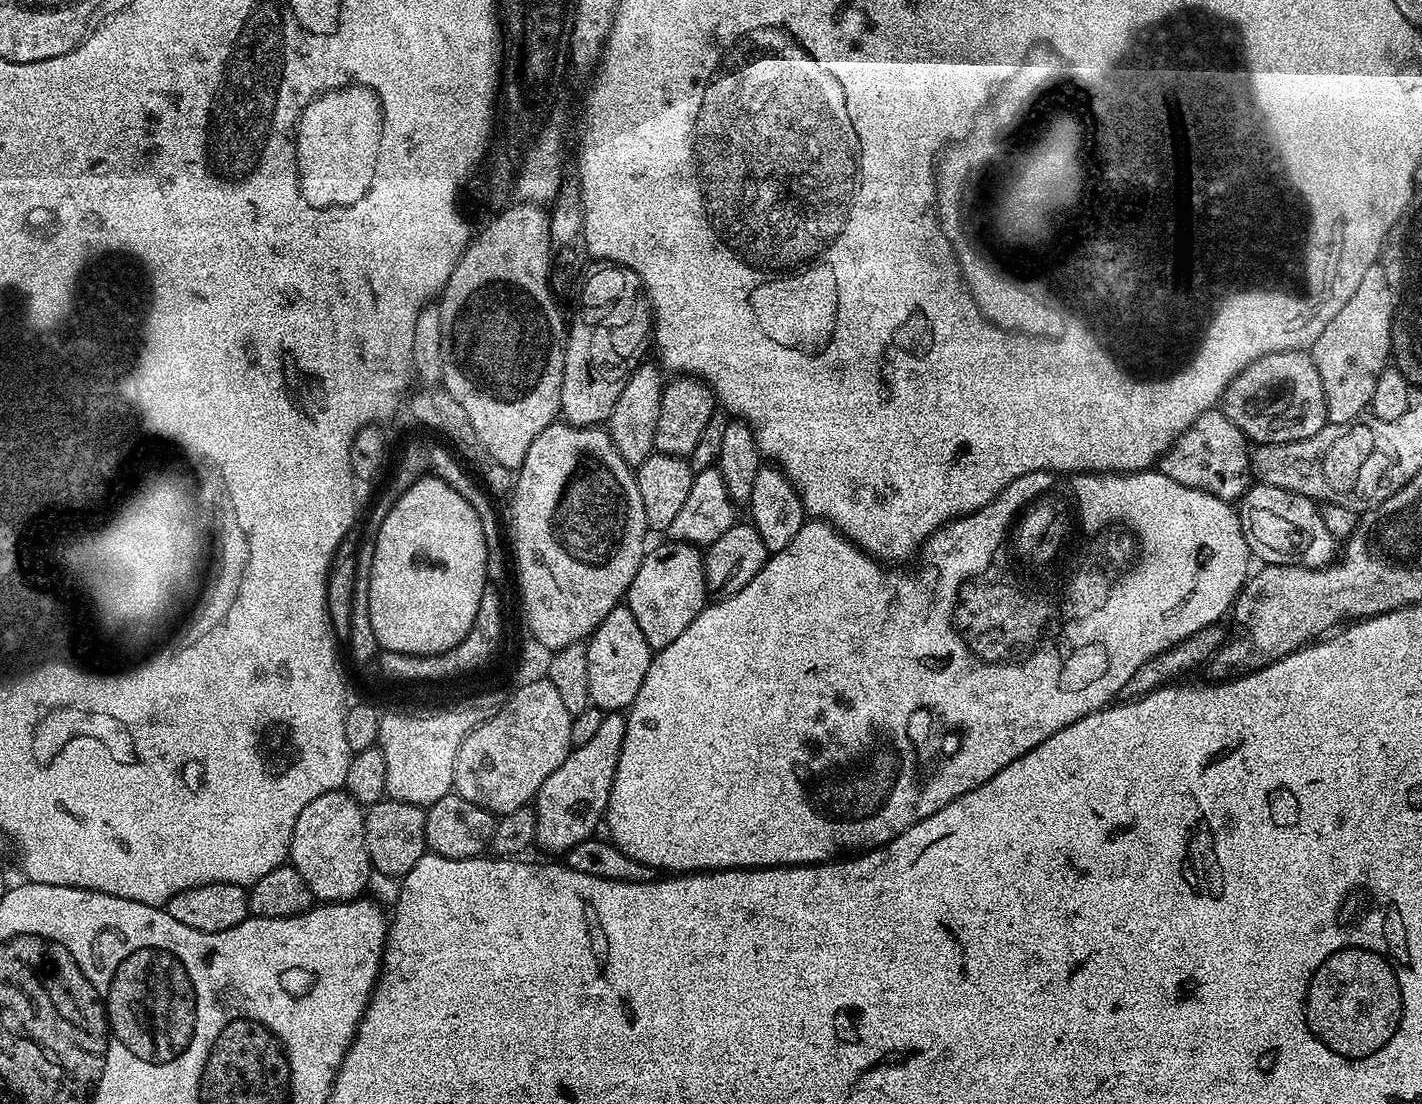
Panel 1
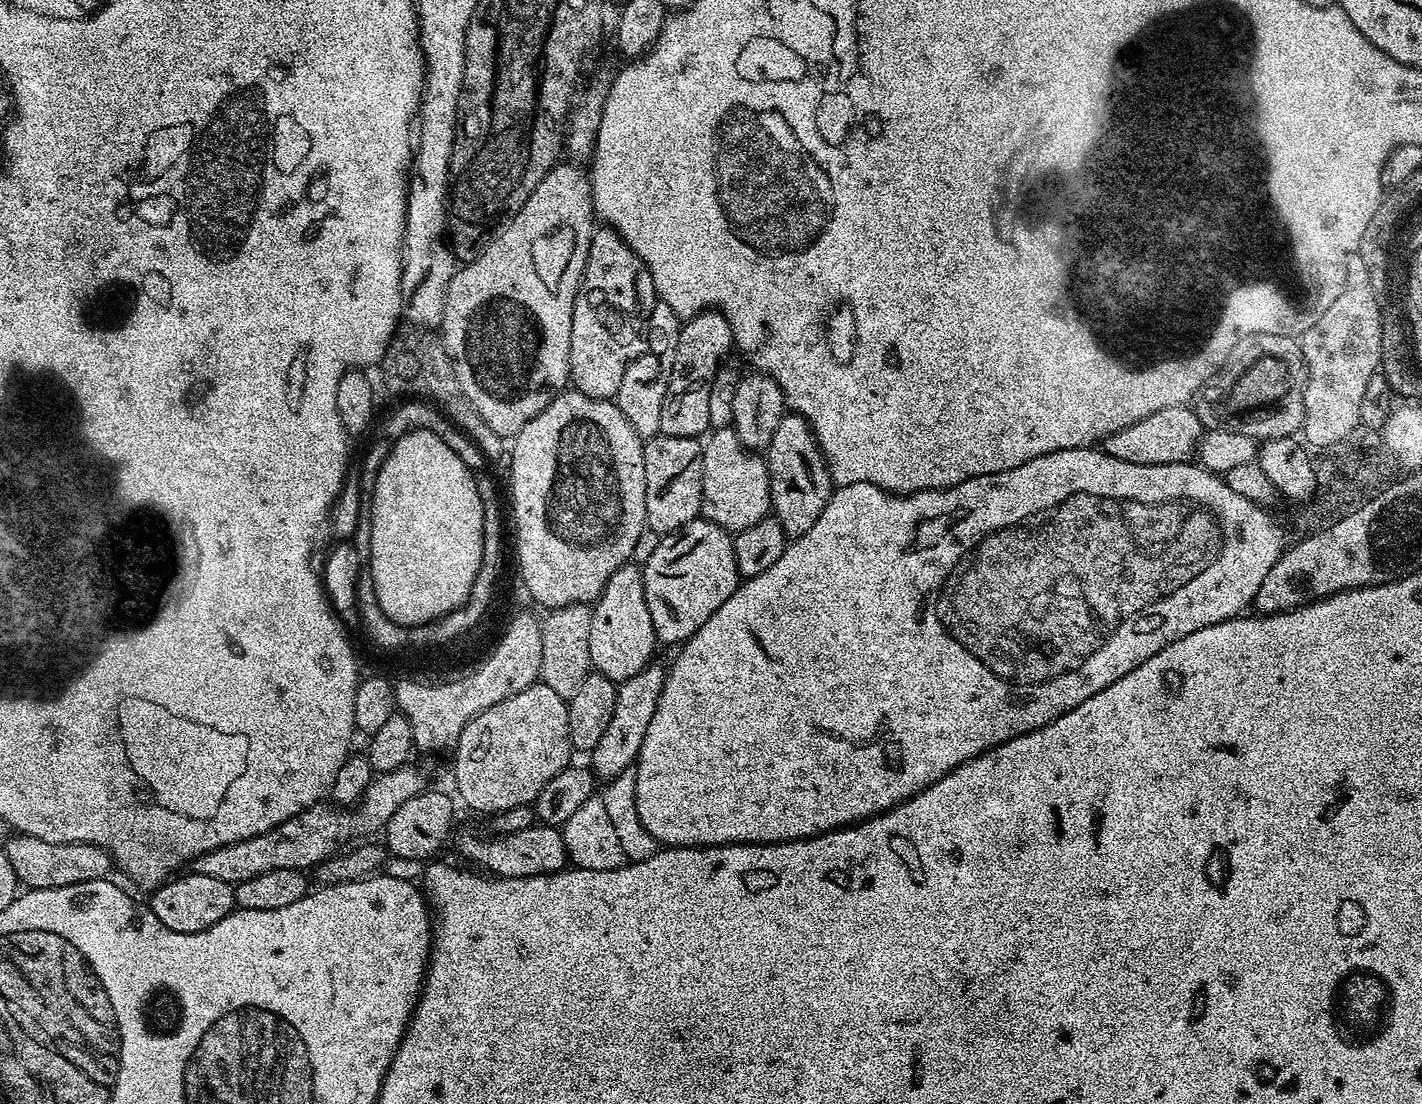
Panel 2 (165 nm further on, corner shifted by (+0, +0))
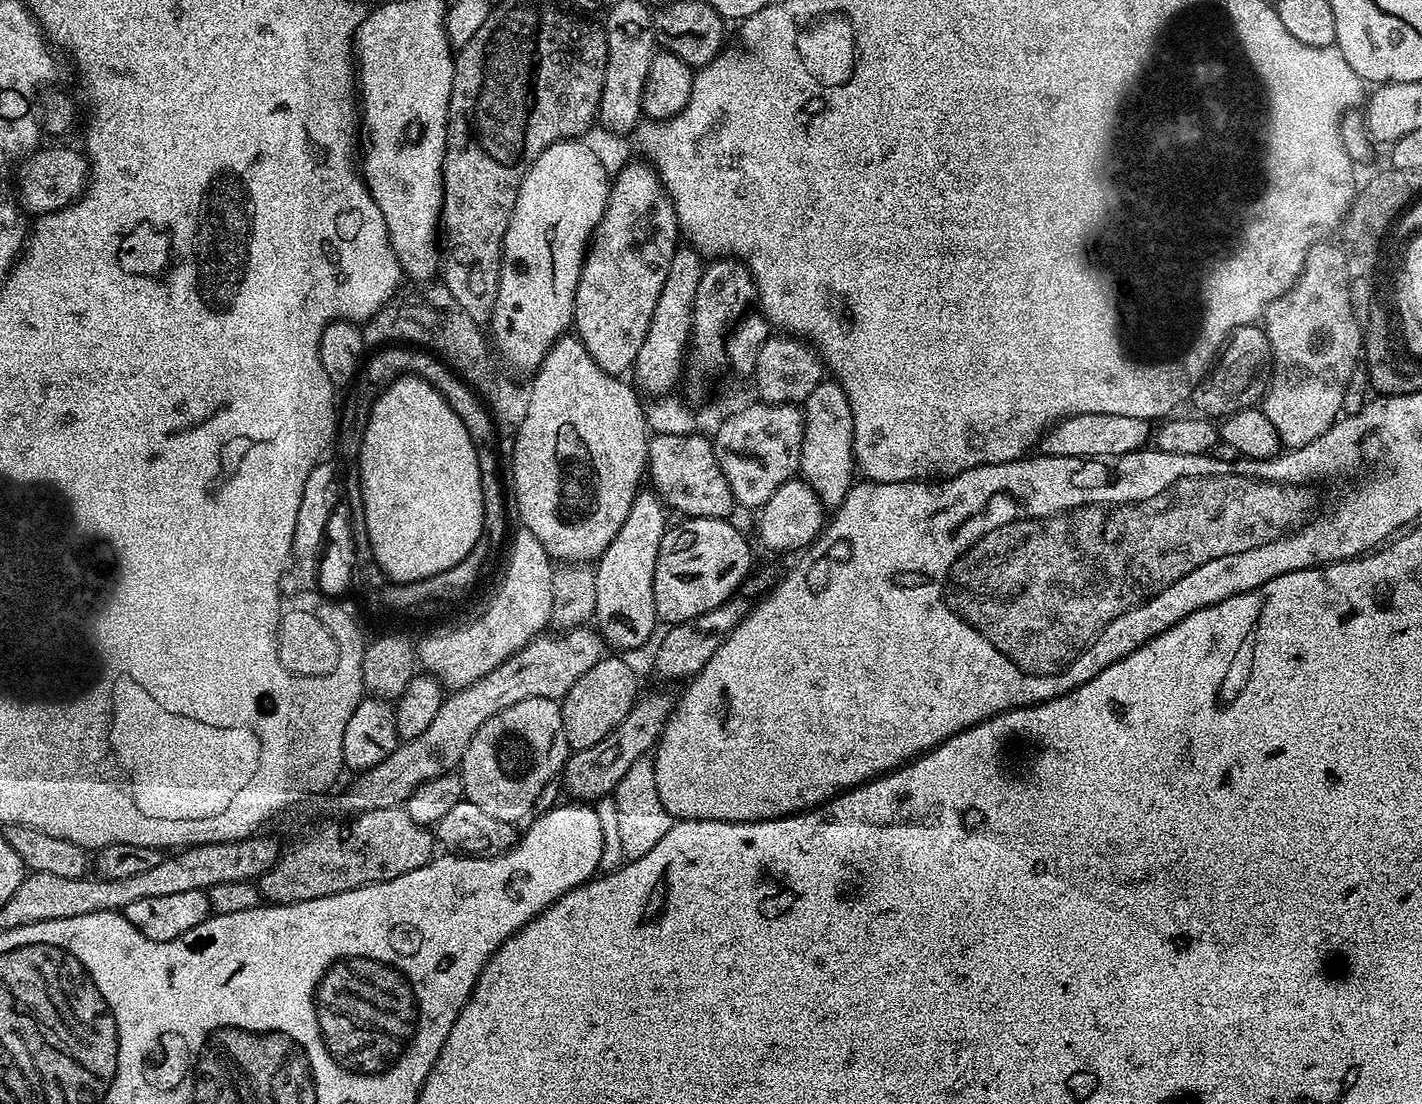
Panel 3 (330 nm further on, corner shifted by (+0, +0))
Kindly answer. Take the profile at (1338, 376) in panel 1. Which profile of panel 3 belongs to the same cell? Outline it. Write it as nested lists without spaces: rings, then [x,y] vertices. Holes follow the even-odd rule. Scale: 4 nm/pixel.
[[[1314,244],[1306,254],[1304,269],[1292,289],[1264,310],[1262,327],[1272,347],[1272,375],[1262,396],[1262,410],[1274,424],[1285,449],[1301,448],[1314,442],[1314,438],[1322,438],[1322,434],[1341,419],[1344,411],[1346,386],[1350,382],[1350,374],[1354,374],[1356,369],[1353,361],[1356,358],[1357,332],[1343,293],[1343,284],[1345,272],[1340,255],[1330,247]]]

